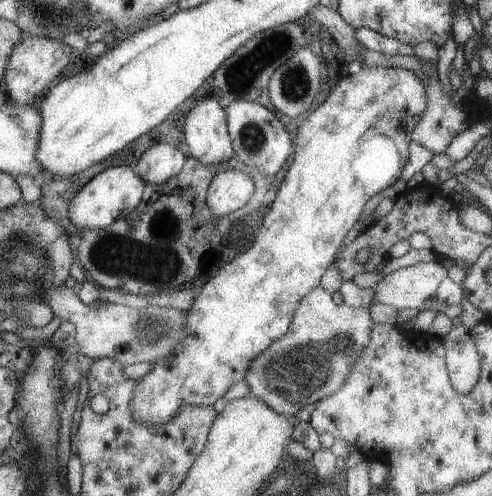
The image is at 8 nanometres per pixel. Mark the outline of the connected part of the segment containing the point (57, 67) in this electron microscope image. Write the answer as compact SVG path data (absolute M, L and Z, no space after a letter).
M22 33L22 38L12 49L3 72L3 89L7 92L8 102L16 106L30 104L40 92L44 92L44 88L50 86L50 82L54 82L62 74L62 70L70 60L72 60L72 48L59 39Z

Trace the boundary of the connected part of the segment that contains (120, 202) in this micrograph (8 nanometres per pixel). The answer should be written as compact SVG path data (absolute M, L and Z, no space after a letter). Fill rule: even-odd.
M122 164L122 166L108 168L102 174L94 176L72 199L70 218L76 226L80 226L84 230L104 228L104 226L112 224L116 218L130 214L138 206L142 192L144 192L144 182L130 166Z

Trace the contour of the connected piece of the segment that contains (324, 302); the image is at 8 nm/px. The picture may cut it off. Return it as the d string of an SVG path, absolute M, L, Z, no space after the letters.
M322 286L314 288L299 304L286 335L270 344L248 366L248 374L244 381L250 386L250 395L264 400L264 404L268 404L276 412L290 416L338 392L350 376L352 364L356 364L360 352L370 344L373 323L370 308L352 308L346 303L338 305L332 299L332 293Z

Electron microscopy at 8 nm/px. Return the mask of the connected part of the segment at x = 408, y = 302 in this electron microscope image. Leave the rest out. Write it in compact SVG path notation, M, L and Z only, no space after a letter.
M436 259L400 268L374 286L373 304L392 305L398 310L419 310L426 298L434 297L446 277L448 270Z

